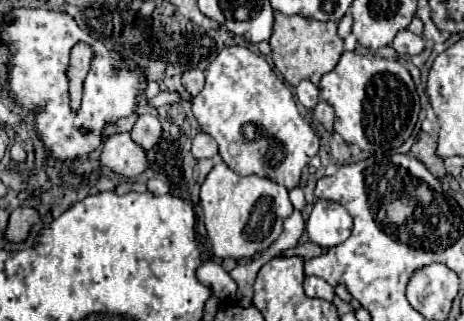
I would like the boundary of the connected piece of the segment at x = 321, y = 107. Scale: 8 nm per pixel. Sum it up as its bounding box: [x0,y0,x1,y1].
[314,99,334,133]

